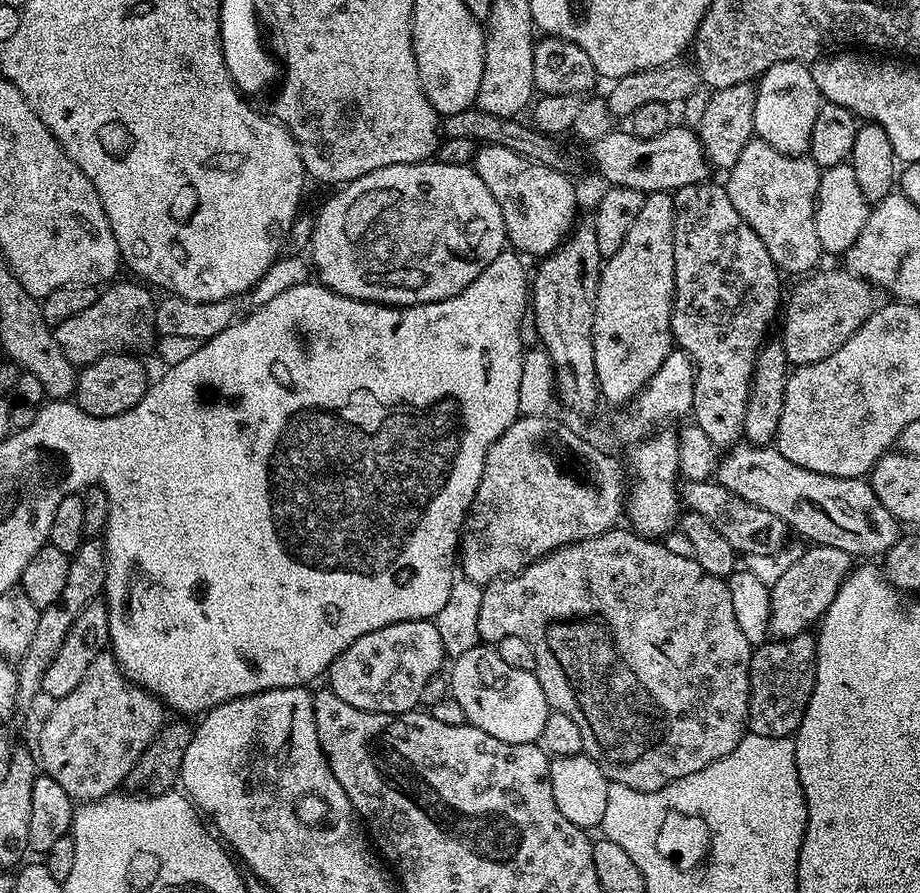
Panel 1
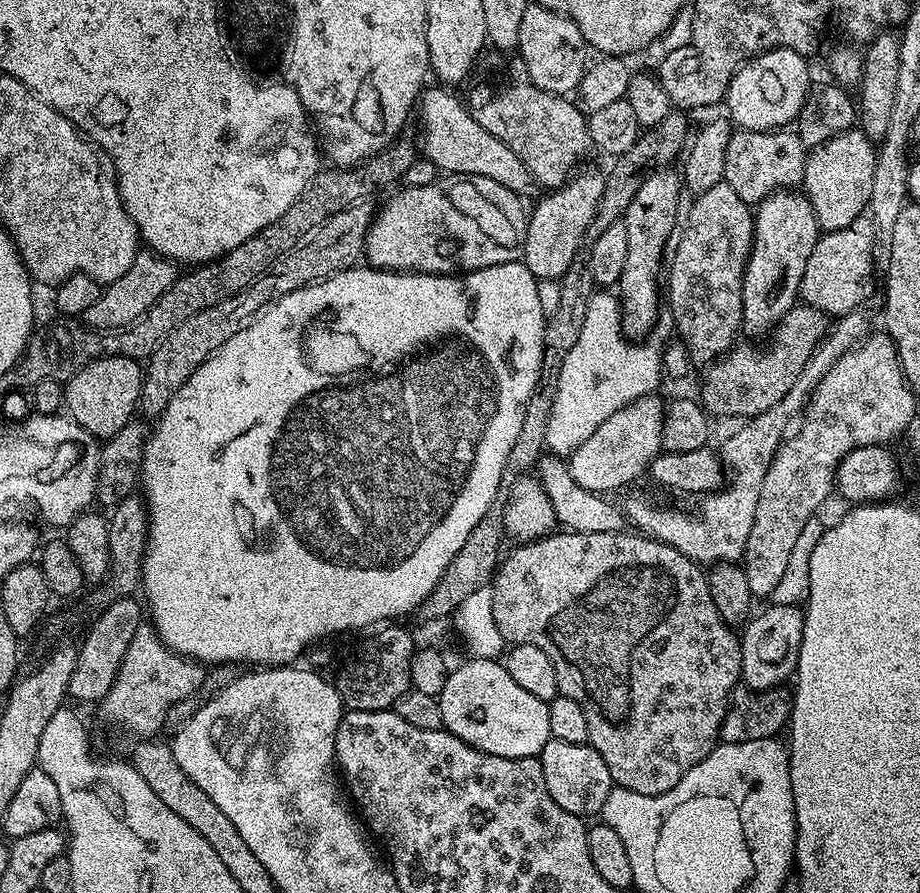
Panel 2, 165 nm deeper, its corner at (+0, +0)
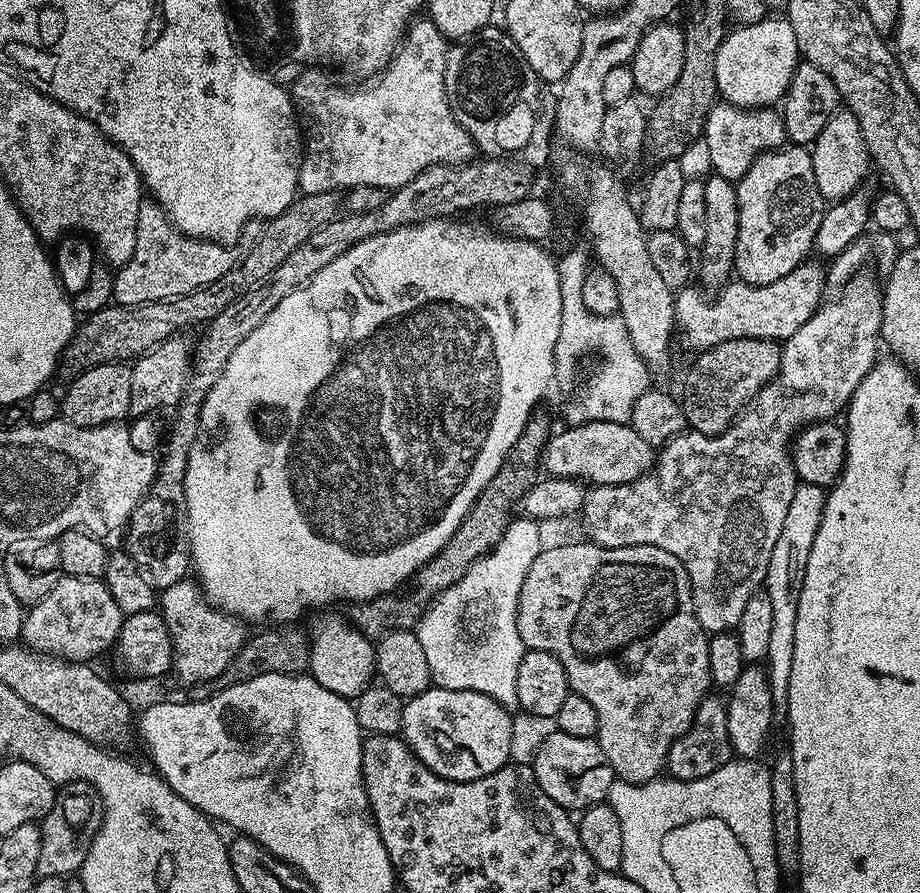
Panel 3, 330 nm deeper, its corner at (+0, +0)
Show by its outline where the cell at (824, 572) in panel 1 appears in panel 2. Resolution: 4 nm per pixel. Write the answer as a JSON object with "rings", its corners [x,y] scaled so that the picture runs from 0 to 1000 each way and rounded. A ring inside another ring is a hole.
{"rings":[[[840,675],[840,681],[832,685],[823,684],[808,700],[803,713],[807,746],[804,760],[818,775],[832,775],[834,770],[847,770],[852,760],[860,758],[865,751],[865,742],[870,736],[870,725],[874,713],[874,686],[864,676]]]}

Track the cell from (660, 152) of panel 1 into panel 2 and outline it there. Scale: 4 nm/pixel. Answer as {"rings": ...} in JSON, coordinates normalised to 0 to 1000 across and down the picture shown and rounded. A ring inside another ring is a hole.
{"rings":[[[542,56],[533,58],[523,62],[515,77],[509,112],[507,108],[510,127],[520,137],[520,141],[524,141],[524,146],[537,150],[541,159],[550,159],[550,163],[554,163],[554,168],[559,168],[559,172],[567,177],[572,190],[576,190],[579,203],[586,209],[588,206],[591,213],[609,211],[627,191],[626,179],[633,178],[638,170],[641,170],[638,138],[633,137],[632,127],[617,108],[603,108],[601,103],[580,96],[566,67]]]}

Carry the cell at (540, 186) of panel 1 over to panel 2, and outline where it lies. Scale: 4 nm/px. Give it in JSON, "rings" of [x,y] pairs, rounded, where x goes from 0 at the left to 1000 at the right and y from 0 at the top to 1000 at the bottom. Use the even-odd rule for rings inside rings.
{"rings":[[[483,96],[462,97],[454,113],[454,130],[461,138],[460,178],[472,181],[483,195],[503,195],[507,197],[523,197],[541,204],[541,208],[550,208],[550,213],[562,217],[571,217],[580,211],[580,203],[576,190],[550,163],[550,159],[541,159],[537,150],[524,146],[520,137],[510,127],[508,120],[496,108],[490,108],[488,100]]]}

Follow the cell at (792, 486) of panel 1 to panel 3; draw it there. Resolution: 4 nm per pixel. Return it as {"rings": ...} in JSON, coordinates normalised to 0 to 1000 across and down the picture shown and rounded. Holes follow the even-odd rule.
{"rings":[[[642,471],[611,479],[597,488],[591,498],[589,524],[596,533],[629,538],[643,544],[684,542],[711,523],[711,499],[693,487],[686,474]]]}

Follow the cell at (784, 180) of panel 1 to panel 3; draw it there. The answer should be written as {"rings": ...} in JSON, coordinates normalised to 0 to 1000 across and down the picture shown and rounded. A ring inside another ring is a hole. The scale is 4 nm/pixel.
{"rings":[[[790,114],[774,118],[772,128],[765,138],[763,156],[772,168],[773,191],[793,203],[805,202],[815,190],[815,186],[830,170],[853,165],[858,160],[854,150],[854,137],[842,120],[803,121]]]}

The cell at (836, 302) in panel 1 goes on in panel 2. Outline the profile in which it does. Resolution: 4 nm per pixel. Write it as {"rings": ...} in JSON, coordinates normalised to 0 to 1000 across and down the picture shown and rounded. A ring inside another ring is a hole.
{"rings":[[[870,338],[843,362],[841,368],[843,385],[837,386],[832,394],[826,390],[821,390],[817,386],[821,384],[817,383],[809,383],[813,385],[804,383],[792,390],[784,402],[775,403],[768,409],[770,418],[766,419],[765,427],[761,430],[761,443],[759,442],[760,451],[765,460],[774,468],[778,468],[778,466],[816,468],[846,455],[846,450],[850,450],[850,446],[854,446],[854,441],[859,441],[859,437],[863,432],[863,428],[867,428],[872,414],[876,414],[876,405],[880,405],[885,392],[896,382],[896,373],[900,371],[901,366],[901,355],[897,354],[895,349],[890,349],[888,345],[882,345],[879,340]]]}

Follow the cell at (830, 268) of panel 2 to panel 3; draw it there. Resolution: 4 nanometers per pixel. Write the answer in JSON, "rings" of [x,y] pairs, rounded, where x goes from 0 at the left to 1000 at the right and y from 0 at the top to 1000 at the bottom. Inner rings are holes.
{"rings":[[[879,289],[868,296],[859,307],[837,316],[833,320],[811,318],[800,311],[777,328],[775,336],[768,336],[760,321],[747,320],[734,328],[735,367],[737,376],[743,380],[748,390],[757,390],[758,395],[793,383],[802,378],[828,378],[851,383],[863,374],[863,370],[876,365],[876,361],[893,340],[891,330],[898,319],[897,297],[886,296]]]}

